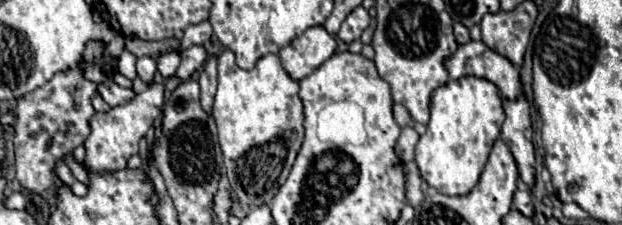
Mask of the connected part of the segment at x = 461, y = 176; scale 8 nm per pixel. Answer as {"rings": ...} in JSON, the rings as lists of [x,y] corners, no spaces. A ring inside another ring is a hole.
{"rings":[[[465,76],[439,86],[431,94],[431,120],[427,132],[415,146],[415,162],[421,178],[447,196],[463,196],[465,192],[471,192],[481,178],[489,148],[493,148],[493,142],[501,134],[503,120],[503,100],[493,82]]]}

